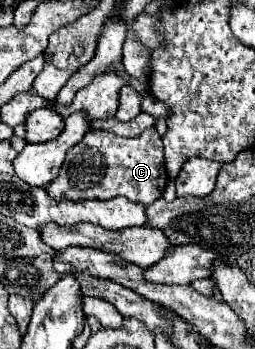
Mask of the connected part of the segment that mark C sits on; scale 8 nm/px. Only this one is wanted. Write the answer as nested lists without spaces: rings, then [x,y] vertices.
[[[154,127],[132,139],[102,129],[90,129],[86,137],[68,151],[60,175],[46,189],[54,199],[104,201],[122,195],[148,206],[162,195],[166,181],[168,175],[164,169],[162,139]]]

